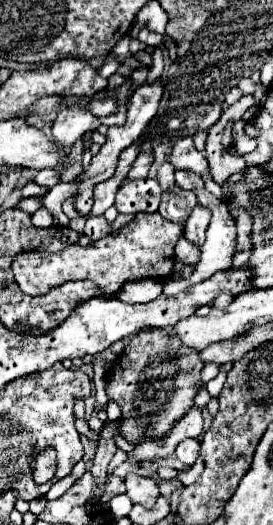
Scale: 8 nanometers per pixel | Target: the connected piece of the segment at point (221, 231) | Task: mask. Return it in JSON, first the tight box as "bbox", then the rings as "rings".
{"bbox":[163,169,235,295],"rings":[[[179,169],[175,171],[175,179],[177,179],[177,185],[183,187],[183,189],[189,189],[197,195],[199,199],[199,205],[207,207],[211,211],[211,223],[209,223],[209,229],[207,229],[207,239],[205,239],[205,245],[201,249],[201,261],[195,265],[195,271],[189,279],[181,279],[181,281],[167,281],[164,283],[163,294],[175,295],[177,291],[183,291],[185,287],[197,283],[197,281],[205,281],[209,275],[217,273],[217,271],[225,271],[231,267],[231,259],[233,259],[233,253],[235,253],[235,219],[233,215],[229,215],[229,207],[225,201],[213,197],[205,185],[203,185],[203,179],[197,175],[197,173],[191,173],[191,171],[185,171],[185,169]]]}

